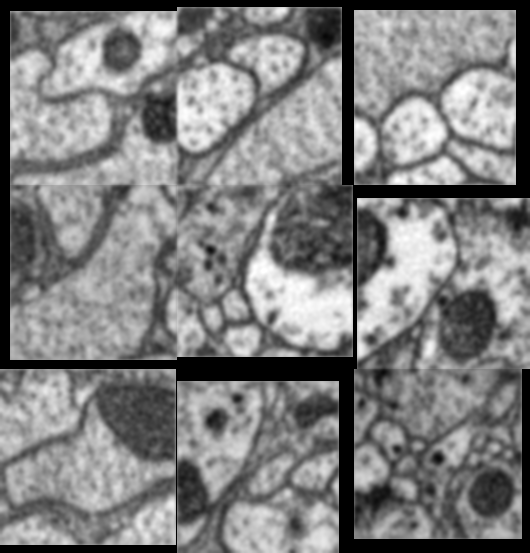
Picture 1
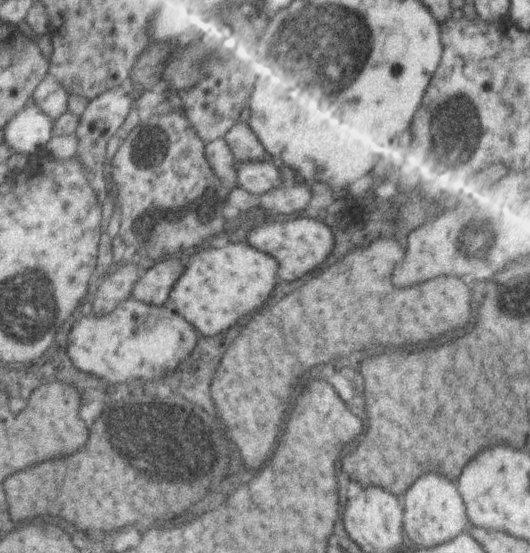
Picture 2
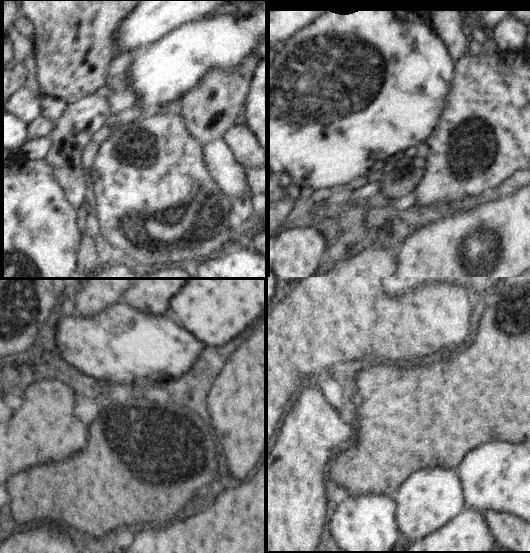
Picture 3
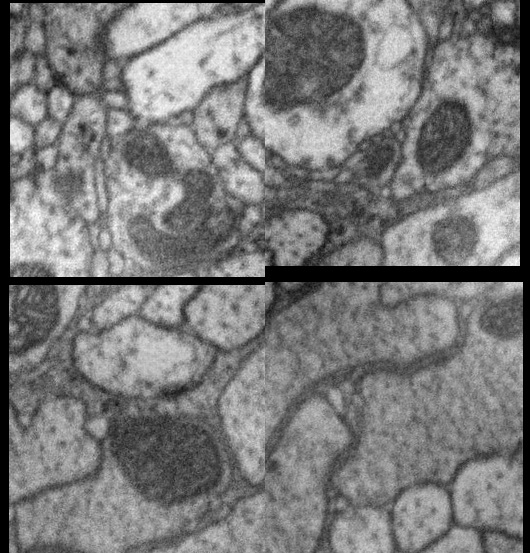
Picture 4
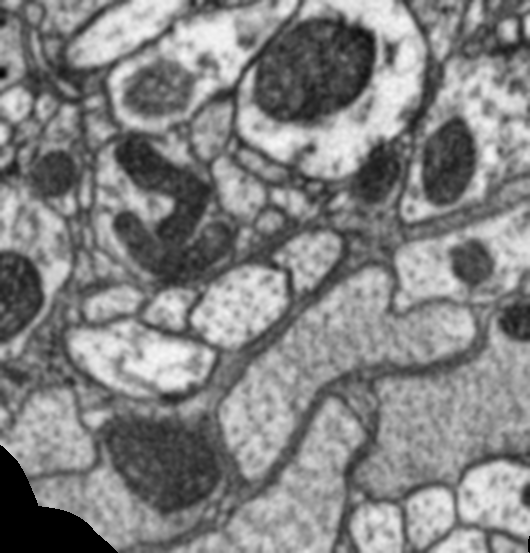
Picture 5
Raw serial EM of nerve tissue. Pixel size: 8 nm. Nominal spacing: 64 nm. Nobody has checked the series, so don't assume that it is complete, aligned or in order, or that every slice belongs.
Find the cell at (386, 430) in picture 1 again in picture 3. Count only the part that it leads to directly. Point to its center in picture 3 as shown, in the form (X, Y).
(24, 105)

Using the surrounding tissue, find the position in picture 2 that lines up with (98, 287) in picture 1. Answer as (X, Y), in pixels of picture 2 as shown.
(278, 484)

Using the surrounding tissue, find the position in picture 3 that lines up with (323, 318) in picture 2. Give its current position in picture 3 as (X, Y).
(314, 315)

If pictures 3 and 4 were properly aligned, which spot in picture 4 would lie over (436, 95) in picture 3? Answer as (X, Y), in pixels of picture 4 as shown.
(419, 70)

